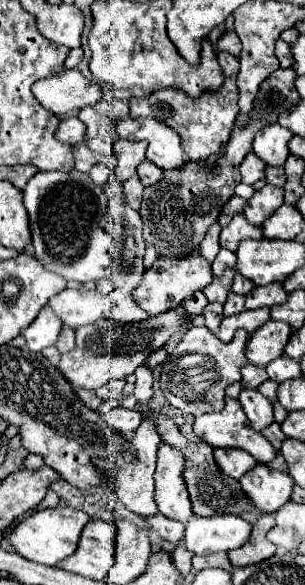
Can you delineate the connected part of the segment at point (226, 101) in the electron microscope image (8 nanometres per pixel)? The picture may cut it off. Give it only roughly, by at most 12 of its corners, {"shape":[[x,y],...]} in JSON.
{"shape":[[237,69],[189,97],[159,89],[131,99],[131,117],[175,129],[189,161],[221,153],[239,113]]}

